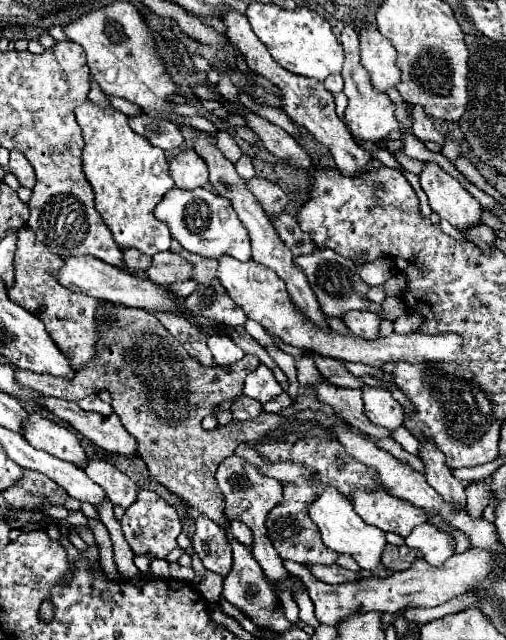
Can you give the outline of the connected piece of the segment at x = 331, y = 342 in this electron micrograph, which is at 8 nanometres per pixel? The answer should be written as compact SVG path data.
M222 256L218 258L218 280L228 290L228 294L242 306L248 318L262 324L268 332L282 338L286 344L296 346L300 350L310 350L320 356L332 356L344 362L362 362L368 366L382 366L386 362L410 362L410 364L434 364L434 362L456 362L466 364L468 358L462 350L464 338L454 332L444 334L392 334L386 338L378 338L372 342L366 342L358 336L344 336L344 334L326 334L318 330L314 324L310 324L302 314L298 314L296 306L292 304L284 282L274 274L274 270L250 260L250 262L238 262L236 258Z

